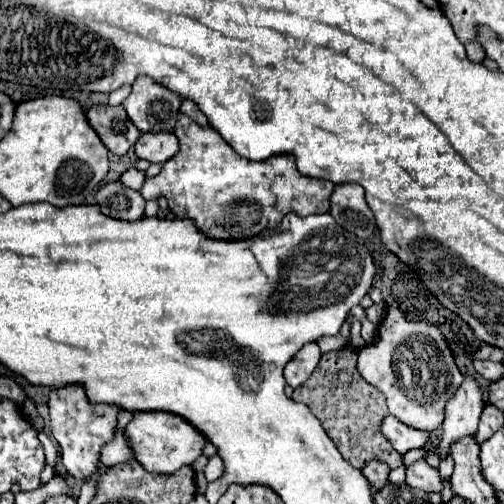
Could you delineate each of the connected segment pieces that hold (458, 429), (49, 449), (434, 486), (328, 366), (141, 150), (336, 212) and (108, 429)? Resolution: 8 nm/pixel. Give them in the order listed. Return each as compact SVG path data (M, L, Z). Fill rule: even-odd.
M465 376L459 390L445 406L443 436L441 436L441 446L439 446L441 458L447 456L447 448L451 442L477 432L477 422L479 422L481 412L483 412L481 386L473 376Z
M45 432L39 434L39 440L41 444L45 446L45 456L47 456L47 464L51 468L55 468L55 458L57 458L57 442L53 438L49 438Z
M417 460L407 468L407 486L423 490L427 494L443 492L443 480L439 478L437 470L431 468L425 460Z
M353 348L321 354L311 378L303 382L303 386L295 388L293 400L307 404L315 416L321 416L323 430L351 466L363 468L369 460L385 462L391 468L399 468L403 464L401 454L393 450L391 442L381 432L381 422L387 416L383 396L377 394L373 386L363 382L363 376L357 370L357 352Z
M151 132L141 134L135 144L135 154L149 162L167 162L179 152L179 142L173 132Z
M355 182L335 186L329 212L337 224L355 232L363 240L367 240L375 230L375 218L363 198L363 188Z
M69 384L63 388L53 388L49 394L49 420L51 434L61 446L61 462L69 476L75 480L89 480L101 472L101 448L115 438L119 406L115 404L93 404L89 402L83 386Z

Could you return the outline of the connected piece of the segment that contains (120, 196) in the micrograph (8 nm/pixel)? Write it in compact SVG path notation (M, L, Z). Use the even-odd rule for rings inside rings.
M121 180L103 184L95 196L103 214L121 220L137 220L143 216L145 200L137 190L127 188Z

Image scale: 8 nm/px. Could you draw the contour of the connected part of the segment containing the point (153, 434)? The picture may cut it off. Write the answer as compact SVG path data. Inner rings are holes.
M137 412L125 428L125 438L129 440L137 462L155 474L171 474L181 466L193 464L207 444L207 438L193 424L183 422L181 416L171 412Z

